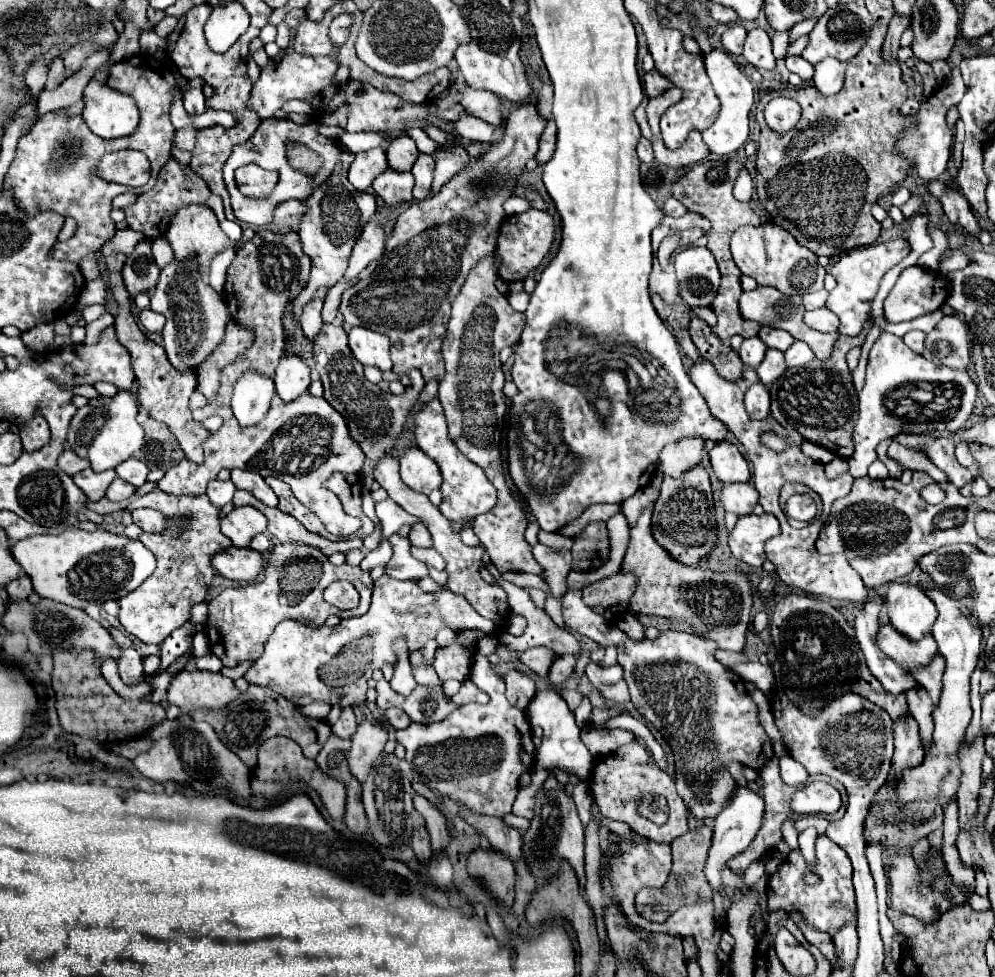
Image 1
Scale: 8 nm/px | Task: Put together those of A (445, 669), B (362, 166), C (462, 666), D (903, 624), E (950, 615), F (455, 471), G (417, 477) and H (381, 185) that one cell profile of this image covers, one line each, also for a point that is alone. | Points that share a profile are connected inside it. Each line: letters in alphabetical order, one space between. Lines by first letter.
A C
B
D
E
F
G
H

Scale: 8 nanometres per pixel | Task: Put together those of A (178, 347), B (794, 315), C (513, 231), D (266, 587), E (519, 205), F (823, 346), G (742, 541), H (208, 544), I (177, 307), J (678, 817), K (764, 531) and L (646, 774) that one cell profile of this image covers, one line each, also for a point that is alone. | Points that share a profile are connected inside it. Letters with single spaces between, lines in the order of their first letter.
A I
B F
C
D
E
G K
H
J L

